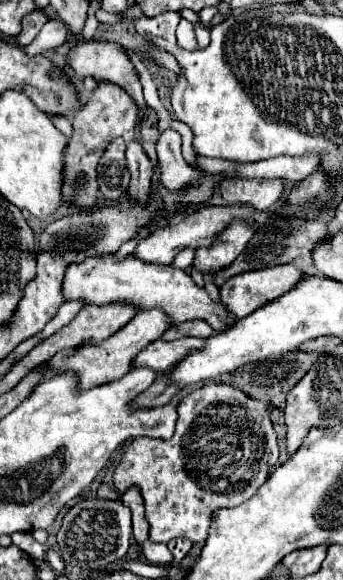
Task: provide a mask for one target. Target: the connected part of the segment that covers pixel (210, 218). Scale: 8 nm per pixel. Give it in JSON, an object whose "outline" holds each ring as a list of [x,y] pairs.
{"outline":[[[234,203],[234,205],[226,205],[226,207],[216,207],[216,205],[206,205],[200,207],[198,211],[182,217],[178,223],[170,223],[162,229],[156,229],[148,239],[140,241],[134,255],[148,261],[148,263],[160,263],[160,265],[170,265],[174,261],[174,257],[182,251],[182,249],[200,249],[200,247],[210,247],[216,237],[234,221],[234,219],[242,219],[248,221],[256,215],[258,211],[254,207],[248,207],[246,203]]]}

